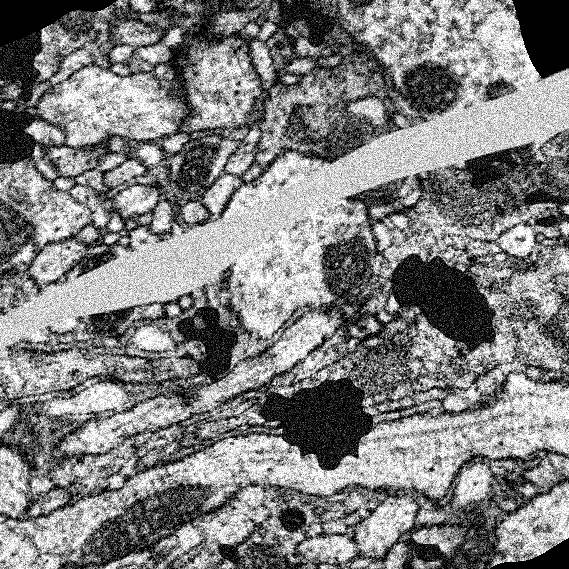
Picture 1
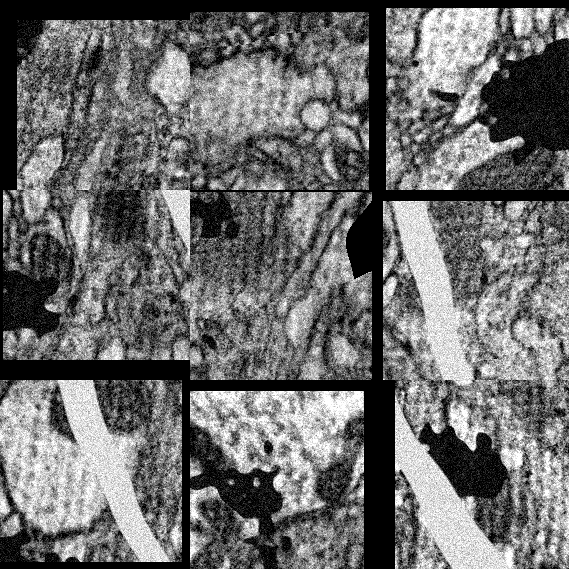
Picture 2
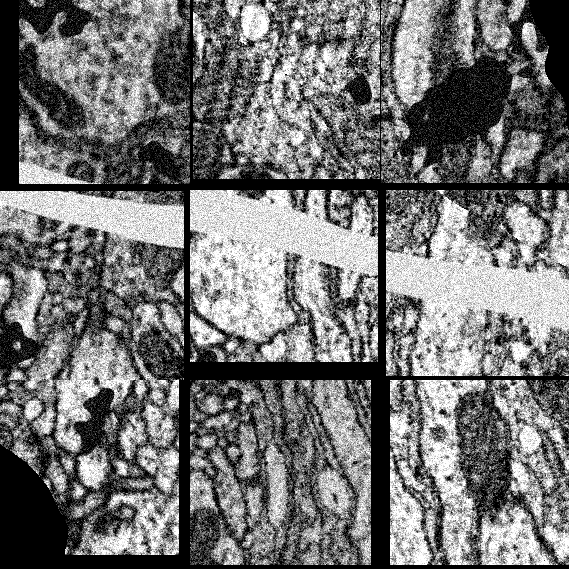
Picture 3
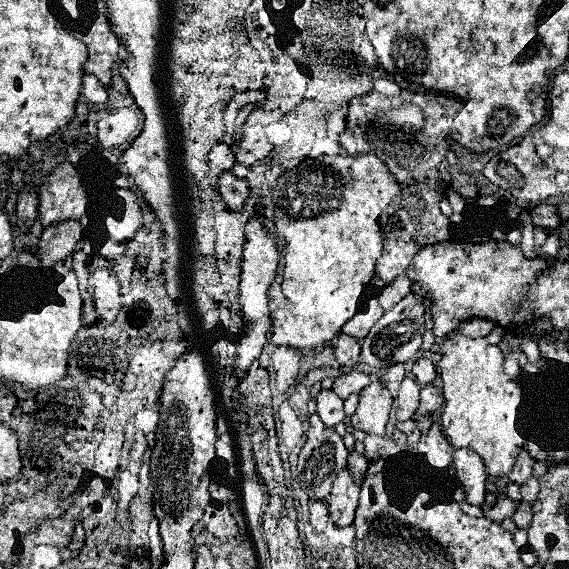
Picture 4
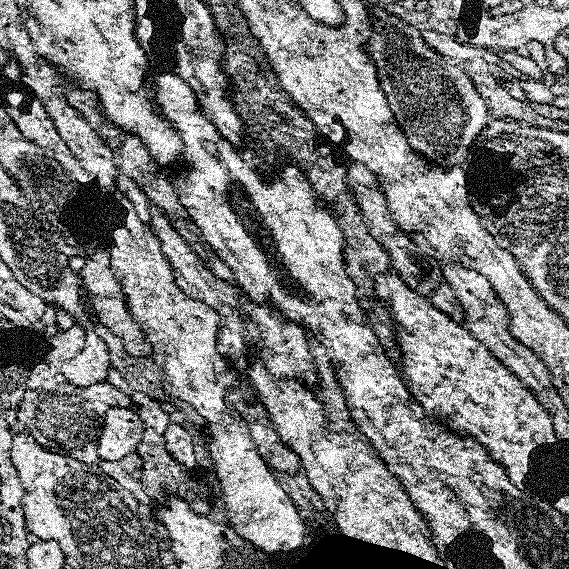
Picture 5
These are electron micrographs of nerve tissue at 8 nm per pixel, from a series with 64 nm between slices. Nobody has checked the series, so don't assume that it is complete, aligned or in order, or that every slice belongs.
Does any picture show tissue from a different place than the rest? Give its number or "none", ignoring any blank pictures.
5

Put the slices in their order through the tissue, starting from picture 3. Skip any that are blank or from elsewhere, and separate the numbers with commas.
3, 1, 4, 2

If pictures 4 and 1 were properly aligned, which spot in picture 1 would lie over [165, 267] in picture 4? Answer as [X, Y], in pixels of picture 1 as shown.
[331, 485]

